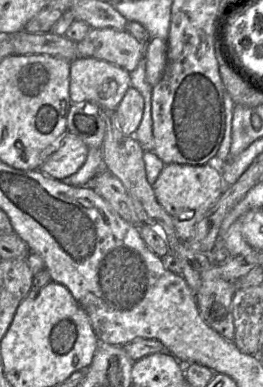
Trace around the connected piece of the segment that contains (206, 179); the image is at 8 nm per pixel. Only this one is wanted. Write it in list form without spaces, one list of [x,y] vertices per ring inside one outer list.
[[[166,164],[158,175],[152,189],[156,200],[171,217],[177,237],[188,241],[196,223],[218,200],[225,190],[224,181],[218,164],[182,165]]]

